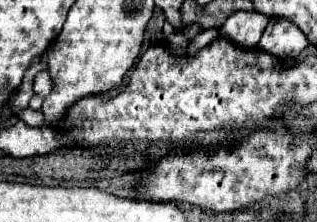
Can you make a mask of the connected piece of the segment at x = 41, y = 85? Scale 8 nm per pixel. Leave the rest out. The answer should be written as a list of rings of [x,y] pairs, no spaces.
[[[43,69],[43,71],[37,73],[35,83],[33,83],[33,89],[35,89],[35,93],[41,95],[41,97],[45,97],[45,95],[51,93],[53,81],[51,81],[51,75],[49,75],[49,69]]]

